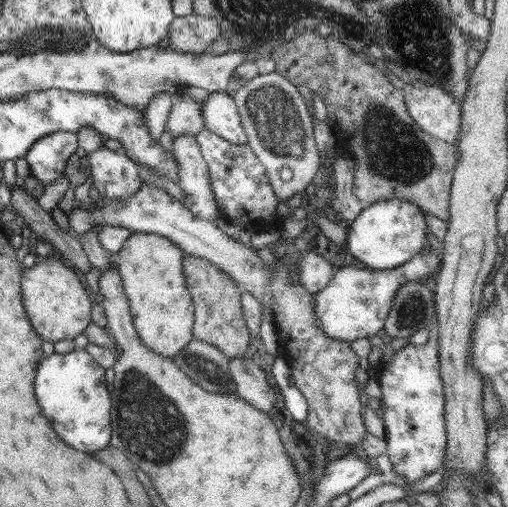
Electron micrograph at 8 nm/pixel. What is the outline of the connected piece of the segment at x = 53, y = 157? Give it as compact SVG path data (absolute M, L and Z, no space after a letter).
M55 131L38 139L25 155L32 177L48 187L64 173L68 158L78 149L75 133Z

